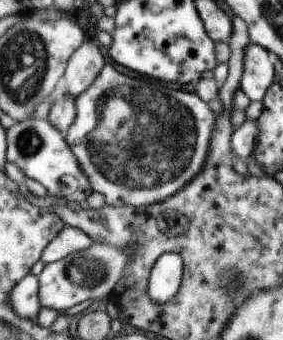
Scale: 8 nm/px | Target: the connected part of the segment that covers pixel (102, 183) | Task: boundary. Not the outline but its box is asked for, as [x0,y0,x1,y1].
[66,63,217,209]

